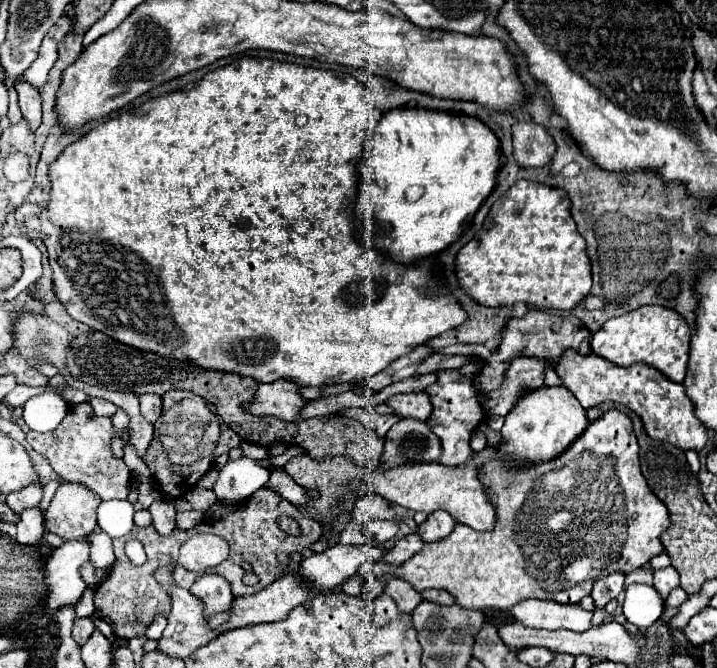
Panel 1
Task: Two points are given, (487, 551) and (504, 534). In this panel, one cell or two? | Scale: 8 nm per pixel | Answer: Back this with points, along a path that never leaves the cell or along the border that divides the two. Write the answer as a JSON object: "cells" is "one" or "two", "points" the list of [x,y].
{"cells":"one","points":[[497,545]]}

